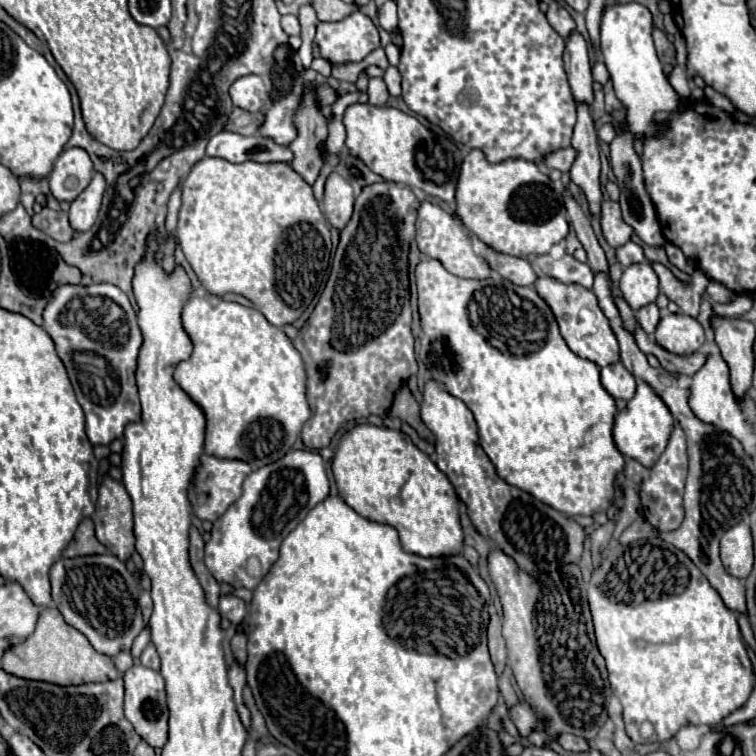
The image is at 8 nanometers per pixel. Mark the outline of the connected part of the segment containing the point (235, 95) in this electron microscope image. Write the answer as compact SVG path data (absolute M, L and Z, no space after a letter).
M248 74L230 86L232 104L246 112L260 112L268 100L268 82L262 76Z

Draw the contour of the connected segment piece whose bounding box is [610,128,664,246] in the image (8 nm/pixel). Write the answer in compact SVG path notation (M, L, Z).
M626 128L626 134L620 136L616 134L616 138L612 140L610 148L610 162L612 162L612 168L614 168L614 174L618 178L618 186L620 186L620 208L622 208L622 214L624 214L624 220L634 228L634 232L646 242L646 244L654 244L654 246L664 246L664 236L660 232L660 224L656 222L656 212L654 212L654 206L652 206L652 200L644 188L644 176L642 176L642 164L640 164L640 158L634 154L634 146L632 146L632 140L634 140L634 134L628 132Z

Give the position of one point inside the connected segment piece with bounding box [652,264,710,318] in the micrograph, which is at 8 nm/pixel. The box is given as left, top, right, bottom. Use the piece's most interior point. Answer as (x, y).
(688, 295)

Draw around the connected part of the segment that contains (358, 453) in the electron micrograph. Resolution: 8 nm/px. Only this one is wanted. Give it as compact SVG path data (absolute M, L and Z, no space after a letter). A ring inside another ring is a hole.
M374 424L354 426L338 442L332 474L344 502L372 522L394 526L406 552L436 558L462 548L464 536L454 486L402 430Z

